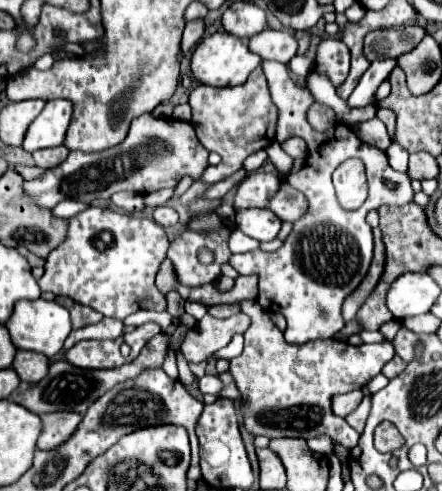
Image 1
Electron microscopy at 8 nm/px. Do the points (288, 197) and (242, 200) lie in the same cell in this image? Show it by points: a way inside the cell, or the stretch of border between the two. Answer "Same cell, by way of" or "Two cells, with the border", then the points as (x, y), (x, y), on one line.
Two cells, with the border (268, 207), (268, 205), (270, 205), (270, 201), (275, 197), (275, 194), (279, 193), (279, 188), (281, 187), (282, 181), (284, 179)

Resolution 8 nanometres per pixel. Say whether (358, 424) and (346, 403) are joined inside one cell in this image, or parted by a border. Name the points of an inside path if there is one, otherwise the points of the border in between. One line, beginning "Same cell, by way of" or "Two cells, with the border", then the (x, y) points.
Two cells, with the border (344, 417), (347, 417), (351, 412), (353, 412), (353, 410), (357, 409), (357, 406), (359, 406), (364, 396)

